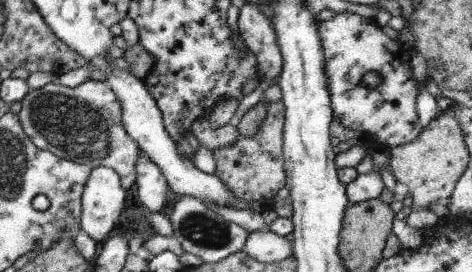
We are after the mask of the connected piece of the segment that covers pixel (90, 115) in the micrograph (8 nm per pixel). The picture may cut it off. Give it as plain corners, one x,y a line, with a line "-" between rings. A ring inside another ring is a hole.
85,80
72,88
49,82
29,90
20,104
19,123
35,147
90,168
111,168
117,172
121,187
132,191
139,149
123,129
119,102
107,82

